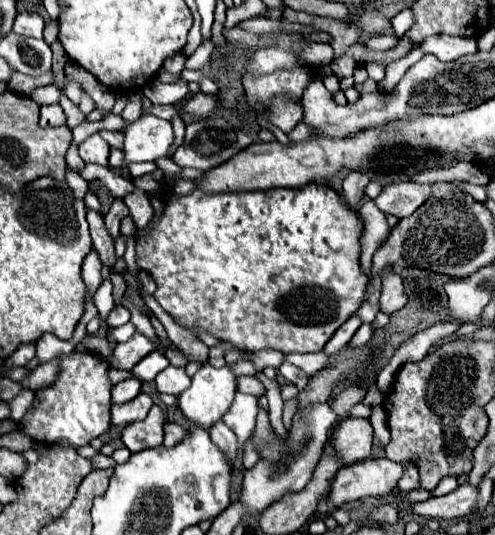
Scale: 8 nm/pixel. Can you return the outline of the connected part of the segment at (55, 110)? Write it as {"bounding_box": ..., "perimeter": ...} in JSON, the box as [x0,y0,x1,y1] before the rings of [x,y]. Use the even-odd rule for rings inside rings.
{"bounding_box":[40,104,66,128],"perimeter":[[[60,104],[40,106],[40,126],[42,128],[56,128],[56,126],[64,126],[64,124],[66,124],[66,116],[64,116]]]}

